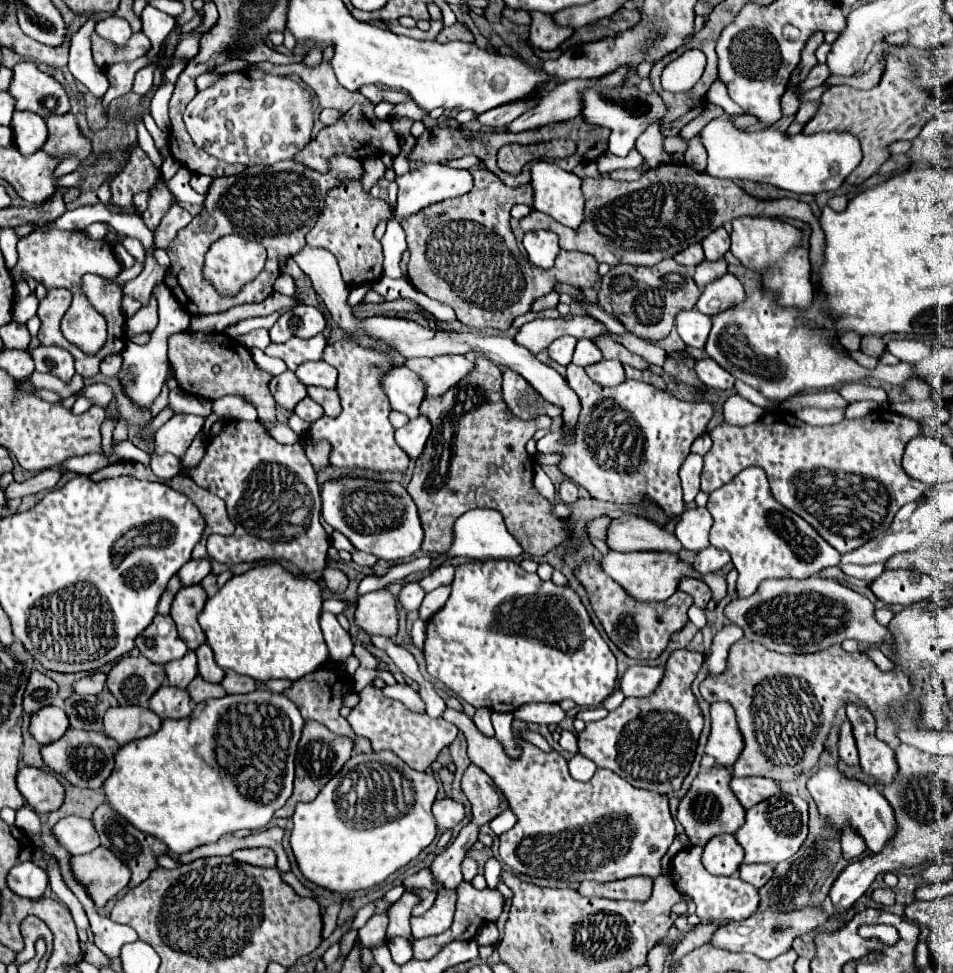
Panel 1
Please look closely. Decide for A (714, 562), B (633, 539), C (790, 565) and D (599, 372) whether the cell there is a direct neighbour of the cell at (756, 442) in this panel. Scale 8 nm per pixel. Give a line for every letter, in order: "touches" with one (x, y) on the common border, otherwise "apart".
A: apart
B: apart
C: touches (781, 505)
D: apart

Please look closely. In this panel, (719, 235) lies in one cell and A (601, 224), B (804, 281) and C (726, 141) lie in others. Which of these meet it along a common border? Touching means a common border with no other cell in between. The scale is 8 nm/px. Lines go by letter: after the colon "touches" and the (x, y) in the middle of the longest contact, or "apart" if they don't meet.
A: touches (710, 232)
B: touches (730, 242)
C: apart

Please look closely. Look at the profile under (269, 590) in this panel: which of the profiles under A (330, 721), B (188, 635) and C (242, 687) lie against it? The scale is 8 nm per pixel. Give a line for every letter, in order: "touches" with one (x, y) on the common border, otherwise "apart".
A: touches (311, 671)
B: touches (199, 623)
C: touches (244, 675)

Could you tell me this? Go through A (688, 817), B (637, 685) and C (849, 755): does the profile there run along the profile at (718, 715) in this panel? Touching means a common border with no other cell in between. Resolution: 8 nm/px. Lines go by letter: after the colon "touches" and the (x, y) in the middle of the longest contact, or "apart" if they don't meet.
A: touches (723, 766)
B: apart
C: apart

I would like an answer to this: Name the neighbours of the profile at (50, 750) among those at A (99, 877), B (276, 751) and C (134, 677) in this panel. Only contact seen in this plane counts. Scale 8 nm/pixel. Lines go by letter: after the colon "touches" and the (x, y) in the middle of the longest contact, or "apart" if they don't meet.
A: apart
B: touches (113, 768)
C: apart

